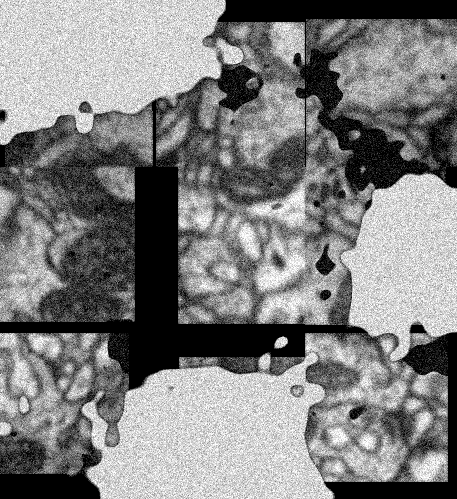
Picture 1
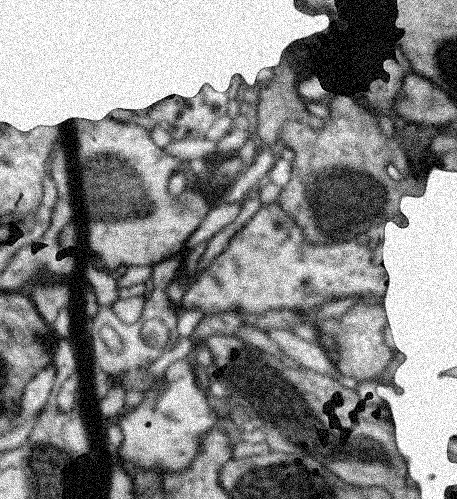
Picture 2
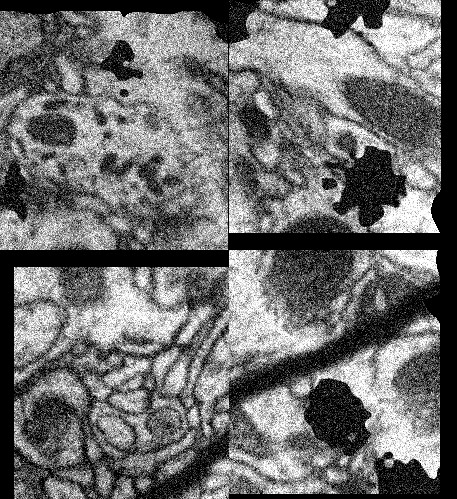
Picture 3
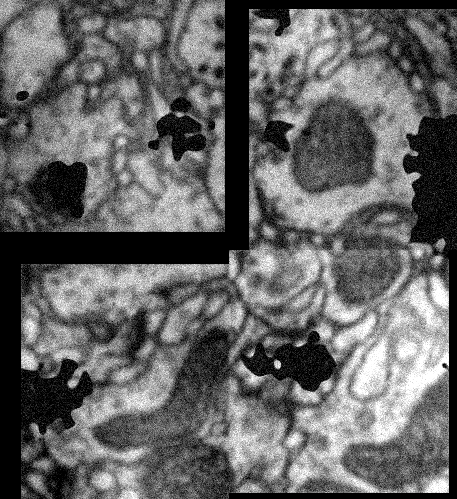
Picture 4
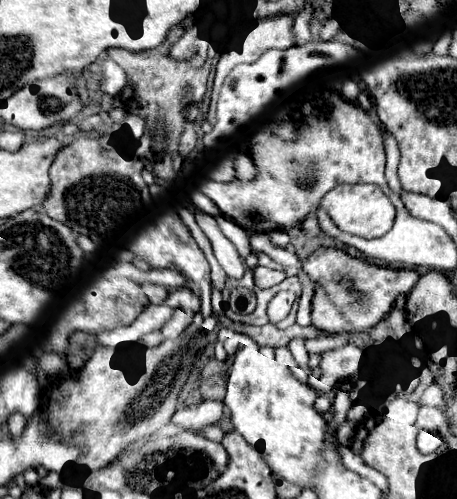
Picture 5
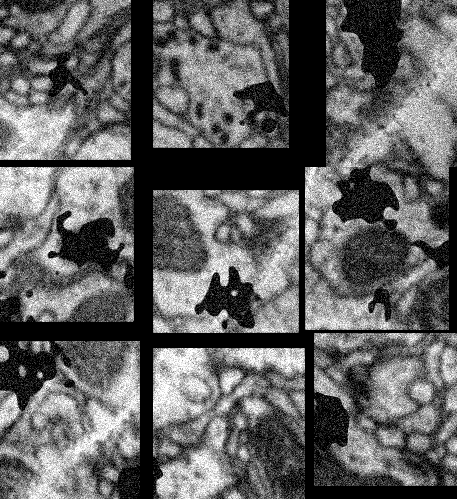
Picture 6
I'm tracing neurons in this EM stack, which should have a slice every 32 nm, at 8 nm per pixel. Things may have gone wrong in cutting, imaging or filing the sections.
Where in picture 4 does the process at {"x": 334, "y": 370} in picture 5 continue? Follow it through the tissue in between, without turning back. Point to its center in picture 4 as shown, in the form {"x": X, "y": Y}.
{"x": 346, "y": 338}

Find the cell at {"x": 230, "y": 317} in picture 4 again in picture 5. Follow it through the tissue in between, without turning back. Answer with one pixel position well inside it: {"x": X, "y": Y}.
{"x": 271, "y": 408}

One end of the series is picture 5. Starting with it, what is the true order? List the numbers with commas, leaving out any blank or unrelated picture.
5, 3, 2, 6, 1, 4

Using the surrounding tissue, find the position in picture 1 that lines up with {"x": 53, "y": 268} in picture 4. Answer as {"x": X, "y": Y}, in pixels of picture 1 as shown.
{"x": 199, "y": 182}

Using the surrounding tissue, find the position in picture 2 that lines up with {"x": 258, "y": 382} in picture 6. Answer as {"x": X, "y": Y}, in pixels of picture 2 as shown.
{"x": 223, "y": 320}

